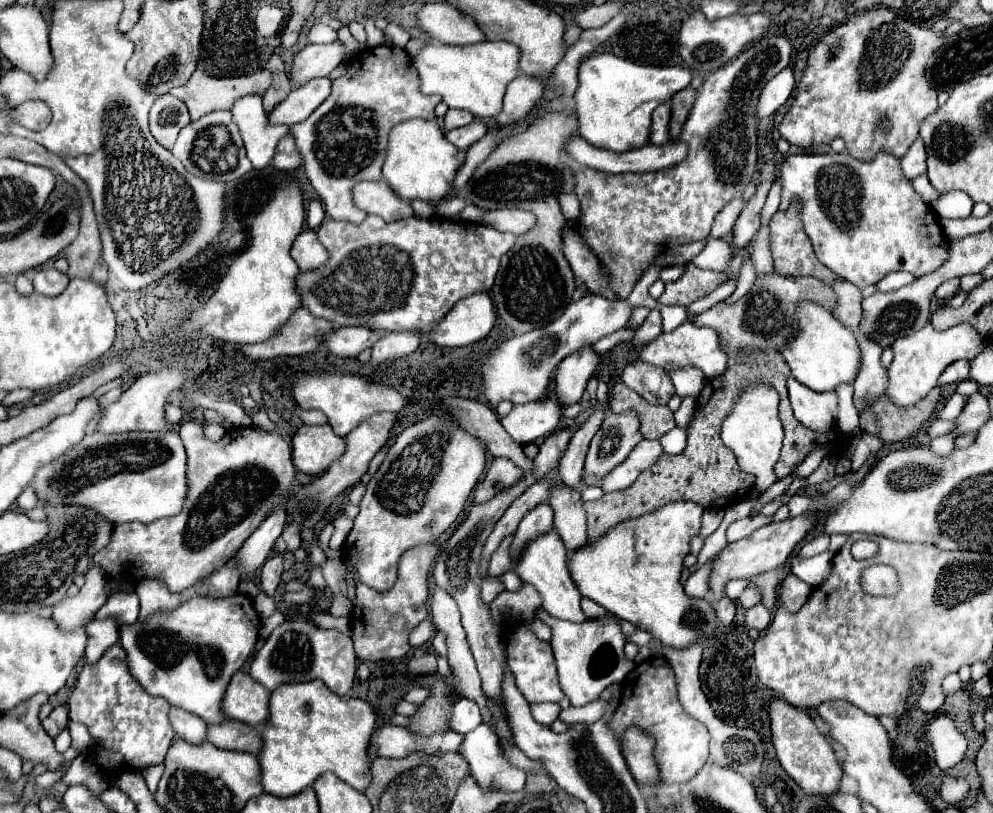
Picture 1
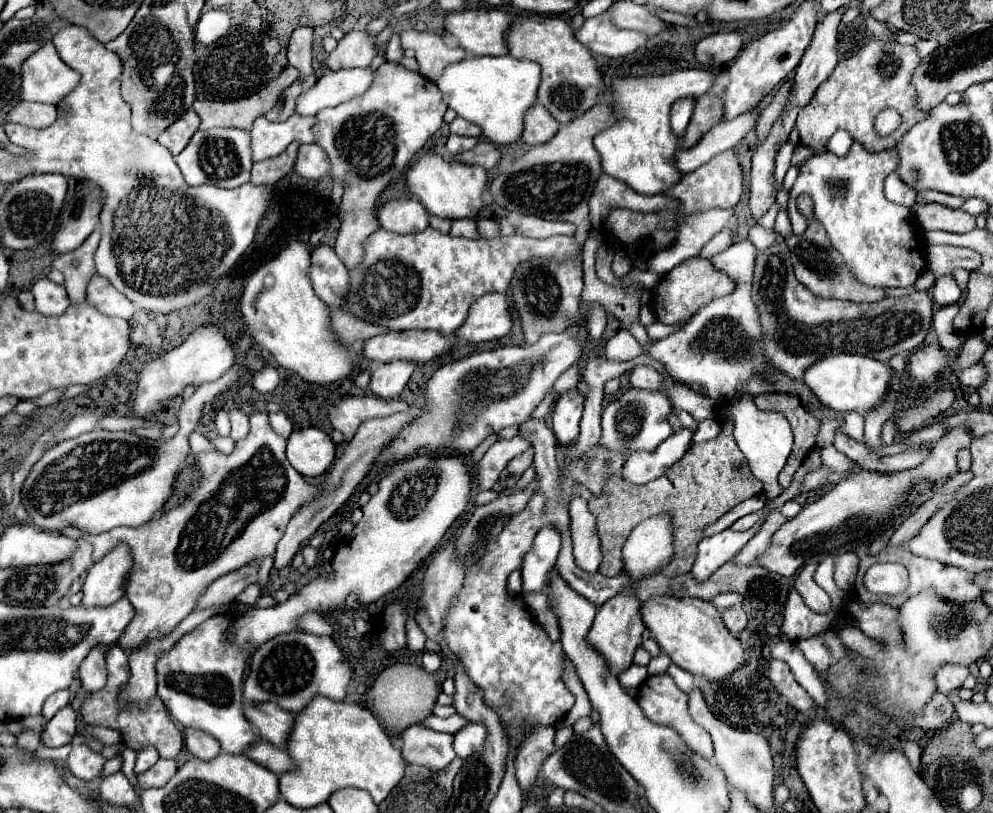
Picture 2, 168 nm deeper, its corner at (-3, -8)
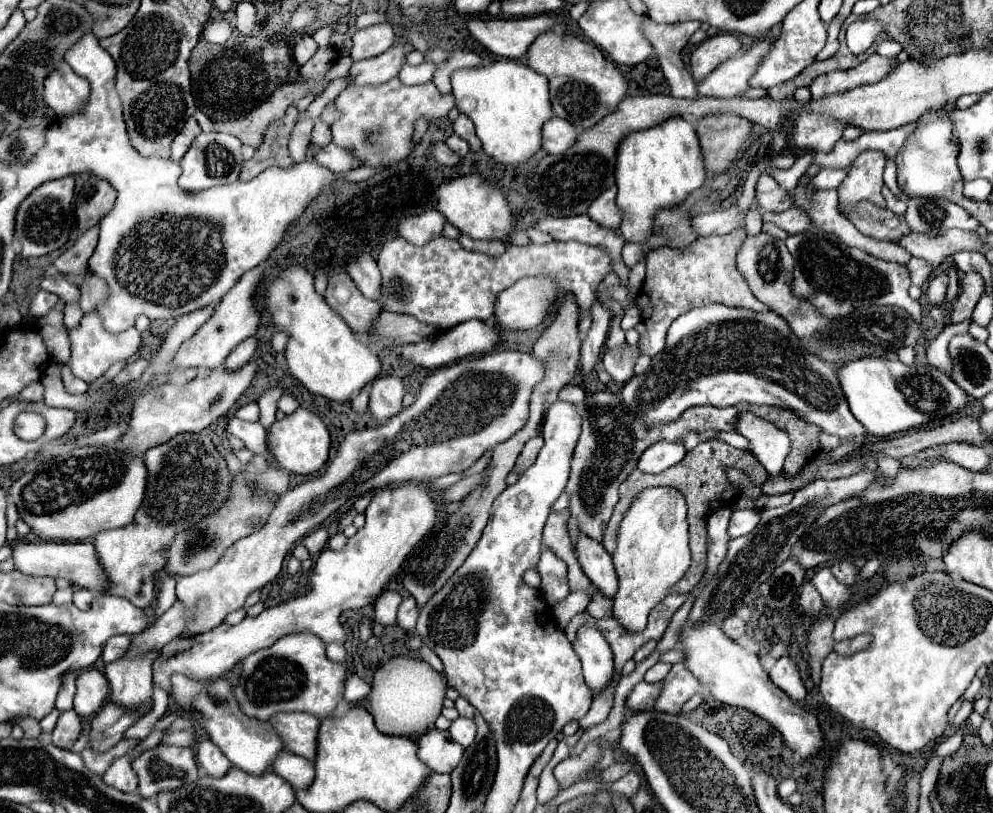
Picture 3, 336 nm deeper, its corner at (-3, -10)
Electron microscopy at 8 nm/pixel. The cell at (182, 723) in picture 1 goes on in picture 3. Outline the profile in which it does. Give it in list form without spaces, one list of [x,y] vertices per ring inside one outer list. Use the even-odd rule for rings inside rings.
[[[202,739],[196,745],[196,757],[208,775],[220,777],[232,767],[232,763],[224,757],[224,753],[210,739]]]

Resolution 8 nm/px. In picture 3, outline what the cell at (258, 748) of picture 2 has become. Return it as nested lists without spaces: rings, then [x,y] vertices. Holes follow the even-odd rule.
[[[280,751],[276,761],[272,763],[272,771],[284,777],[294,789],[304,789],[314,779],[314,765],[304,757],[296,757],[294,753]]]

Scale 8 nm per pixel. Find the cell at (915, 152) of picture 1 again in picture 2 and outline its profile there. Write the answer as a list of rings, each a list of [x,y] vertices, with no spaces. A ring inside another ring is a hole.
[[[890,173],[884,181],[884,197],[896,205],[912,207],[916,203],[916,191],[900,181],[896,173]]]

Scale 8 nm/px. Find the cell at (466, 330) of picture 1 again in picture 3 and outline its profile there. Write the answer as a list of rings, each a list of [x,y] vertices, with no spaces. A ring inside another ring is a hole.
[[[542,277],[520,279],[510,289],[502,291],[496,299],[492,321],[506,331],[532,329],[552,309],[558,295],[556,283]]]

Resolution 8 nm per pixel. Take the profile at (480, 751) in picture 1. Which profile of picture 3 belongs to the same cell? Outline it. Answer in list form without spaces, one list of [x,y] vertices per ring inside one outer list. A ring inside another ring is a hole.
[[[464,717],[452,721],[452,727],[448,731],[450,731],[450,739],[462,747],[470,747],[476,737],[476,725],[472,723],[472,719],[464,719]]]

